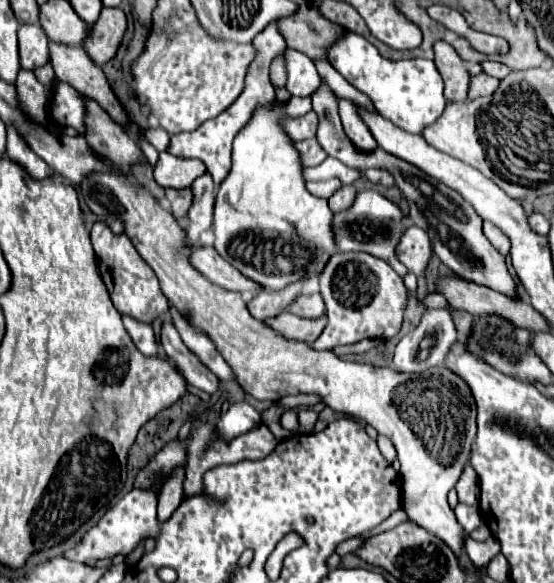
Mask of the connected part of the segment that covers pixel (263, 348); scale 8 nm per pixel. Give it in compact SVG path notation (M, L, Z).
M89 173L87 177L81 179L79 183L81 199L87 203L87 207L95 215L107 215L113 219L123 221L123 233L131 239L135 245L137 253L151 265L155 275L159 277L161 291L165 297L177 305L177 309L193 323L199 325L209 333L213 343L223 359L229 363L238 385L249 395L259 401L279 401L281 397L287 395L297 395L297 393L319 393L333 411L345 413L357 419L363 419L365 423L373 425L377 433L387 435L395 449L397 457L401 463L401 481L403 481L403 493L405 493L405 513L407 519L425 531L437 535L457 557L465 551L465 537L467 533L463 527L457 523L455 513L451 511L447 503L447 493L455 487L459 481L469 455L471 455L471 445L475 441L477 425L475 425L475 399L471 395L469 385L451 369L447 367L435 367L423 373L399 373L391 367L375 367L375 365L361 365L361 363L351 363L343 361L331 351L315 351L311 345L295 339L287 339L263 321L257 321L251 317L247 311L247 305L237 291L227 291L219 285L211 285L211 281L199 277L195 269L191 269L191 263L187 261L187 251L183 247L183 227L173 219L173 215L161 207L161 203L143 187L135 185L129 181L127 175L115 175L115 173Z

